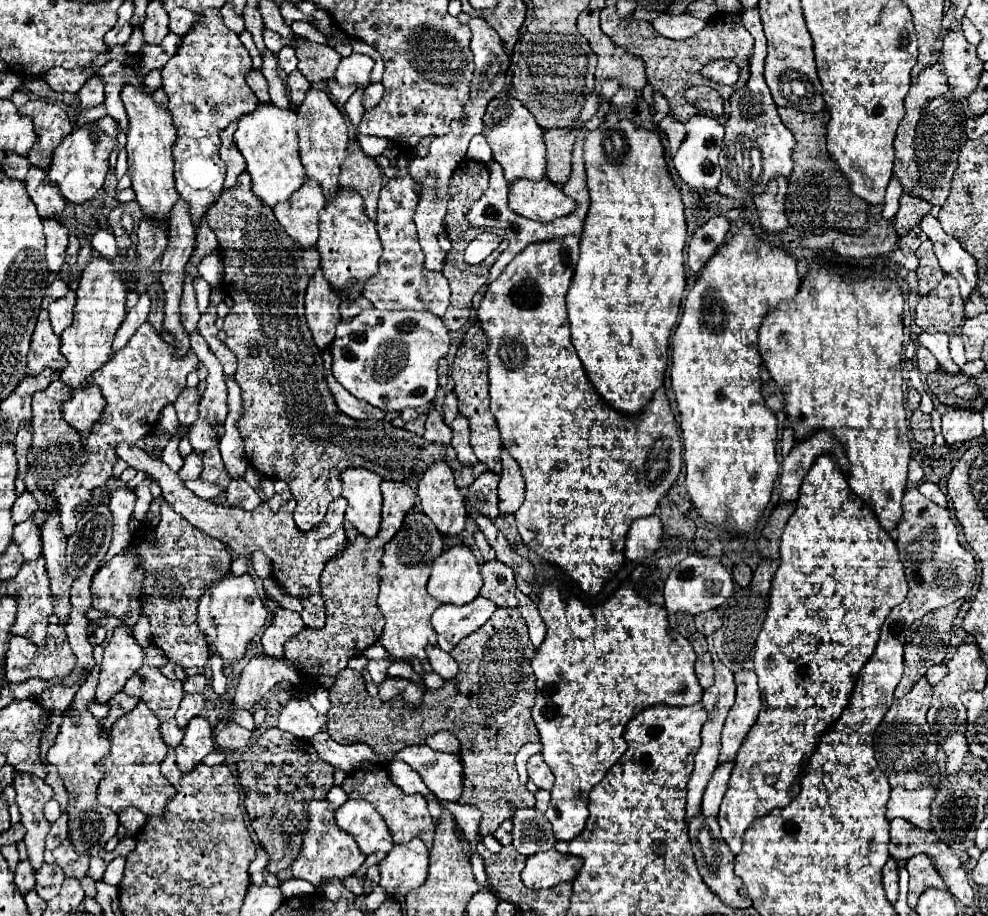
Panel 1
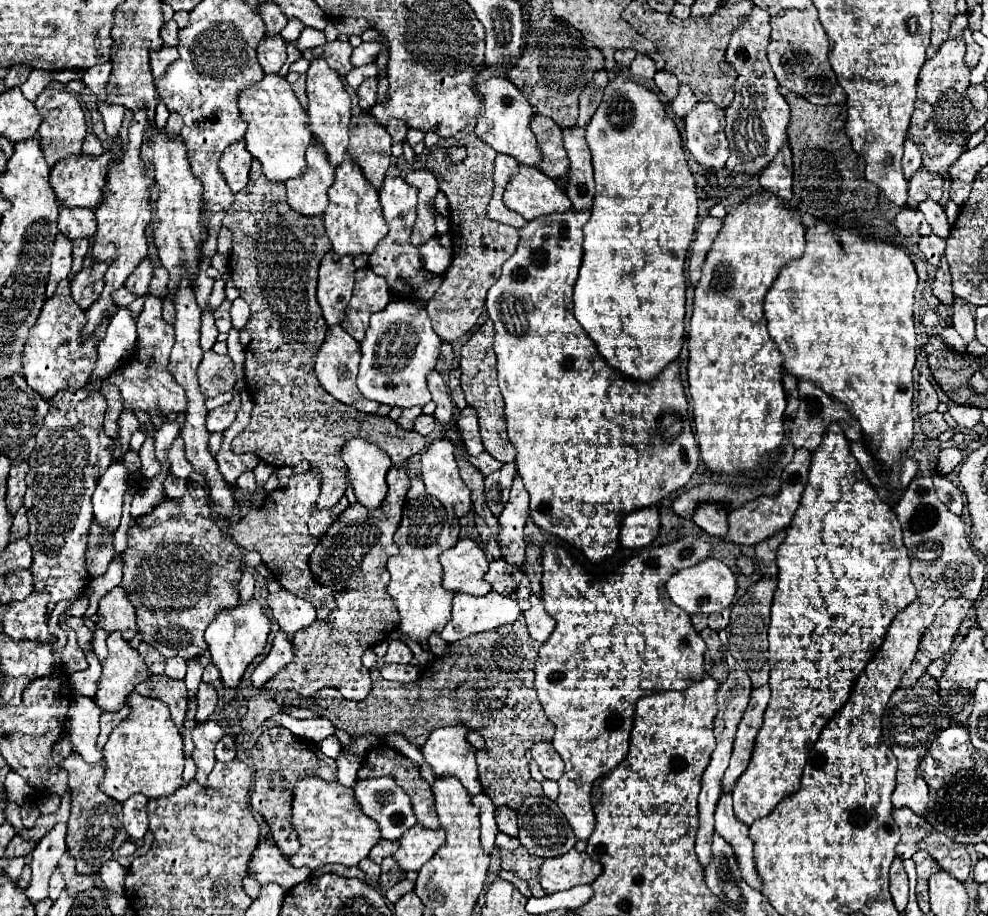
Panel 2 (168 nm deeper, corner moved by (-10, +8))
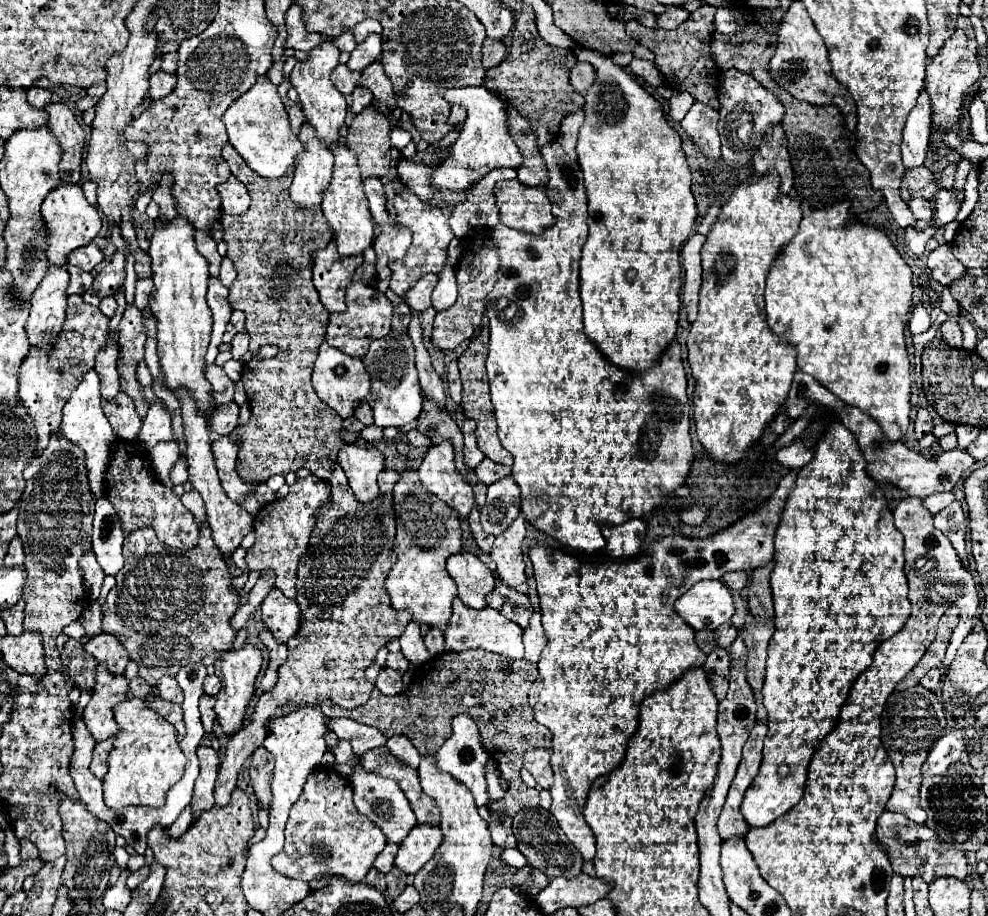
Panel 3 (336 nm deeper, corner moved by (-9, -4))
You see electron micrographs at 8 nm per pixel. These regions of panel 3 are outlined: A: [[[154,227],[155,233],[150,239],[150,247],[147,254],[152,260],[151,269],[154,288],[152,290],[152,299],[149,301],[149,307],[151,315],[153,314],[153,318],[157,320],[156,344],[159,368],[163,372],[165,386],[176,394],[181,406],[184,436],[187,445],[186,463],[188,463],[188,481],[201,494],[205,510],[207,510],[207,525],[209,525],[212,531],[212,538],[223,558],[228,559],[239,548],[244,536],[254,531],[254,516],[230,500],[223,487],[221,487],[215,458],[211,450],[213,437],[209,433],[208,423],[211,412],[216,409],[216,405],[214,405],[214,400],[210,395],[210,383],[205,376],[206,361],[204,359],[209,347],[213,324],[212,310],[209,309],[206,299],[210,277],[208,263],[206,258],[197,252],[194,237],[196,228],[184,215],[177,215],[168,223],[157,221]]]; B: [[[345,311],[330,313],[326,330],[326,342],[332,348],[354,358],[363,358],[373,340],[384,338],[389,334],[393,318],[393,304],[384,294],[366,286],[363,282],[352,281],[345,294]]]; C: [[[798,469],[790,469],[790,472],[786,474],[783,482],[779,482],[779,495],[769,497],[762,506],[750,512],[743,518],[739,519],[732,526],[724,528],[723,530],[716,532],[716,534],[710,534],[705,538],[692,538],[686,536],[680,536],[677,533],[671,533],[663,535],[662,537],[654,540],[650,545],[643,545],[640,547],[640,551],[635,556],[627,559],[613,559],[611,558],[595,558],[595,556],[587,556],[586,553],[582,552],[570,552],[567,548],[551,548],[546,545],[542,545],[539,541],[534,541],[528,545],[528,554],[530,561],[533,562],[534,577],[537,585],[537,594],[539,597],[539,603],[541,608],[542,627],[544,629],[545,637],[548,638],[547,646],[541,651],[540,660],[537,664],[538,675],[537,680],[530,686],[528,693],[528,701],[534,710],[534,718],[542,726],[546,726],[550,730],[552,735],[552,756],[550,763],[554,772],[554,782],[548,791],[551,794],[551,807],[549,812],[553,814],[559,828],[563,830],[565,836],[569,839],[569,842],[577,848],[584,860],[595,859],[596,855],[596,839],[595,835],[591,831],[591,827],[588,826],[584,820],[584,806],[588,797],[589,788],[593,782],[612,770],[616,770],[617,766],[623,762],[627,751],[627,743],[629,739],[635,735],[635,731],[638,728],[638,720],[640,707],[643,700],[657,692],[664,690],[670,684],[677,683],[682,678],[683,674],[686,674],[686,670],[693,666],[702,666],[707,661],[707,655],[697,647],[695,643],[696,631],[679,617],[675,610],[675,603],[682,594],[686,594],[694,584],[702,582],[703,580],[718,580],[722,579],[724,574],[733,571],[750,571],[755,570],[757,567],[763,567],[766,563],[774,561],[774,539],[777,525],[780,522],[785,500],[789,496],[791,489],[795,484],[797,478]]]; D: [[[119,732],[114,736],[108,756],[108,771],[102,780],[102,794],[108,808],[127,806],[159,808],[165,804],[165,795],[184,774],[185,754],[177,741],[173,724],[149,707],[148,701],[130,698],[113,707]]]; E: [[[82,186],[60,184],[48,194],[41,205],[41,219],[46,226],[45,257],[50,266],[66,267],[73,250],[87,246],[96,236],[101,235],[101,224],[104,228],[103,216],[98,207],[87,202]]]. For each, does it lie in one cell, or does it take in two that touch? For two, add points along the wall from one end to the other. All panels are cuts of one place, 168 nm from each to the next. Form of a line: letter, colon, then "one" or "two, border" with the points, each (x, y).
A: two, border (175, 393), (178, 390), (185, 390), (195, 402), (199, 413), (208, 422)
B: one
C: one
D: one
E: one

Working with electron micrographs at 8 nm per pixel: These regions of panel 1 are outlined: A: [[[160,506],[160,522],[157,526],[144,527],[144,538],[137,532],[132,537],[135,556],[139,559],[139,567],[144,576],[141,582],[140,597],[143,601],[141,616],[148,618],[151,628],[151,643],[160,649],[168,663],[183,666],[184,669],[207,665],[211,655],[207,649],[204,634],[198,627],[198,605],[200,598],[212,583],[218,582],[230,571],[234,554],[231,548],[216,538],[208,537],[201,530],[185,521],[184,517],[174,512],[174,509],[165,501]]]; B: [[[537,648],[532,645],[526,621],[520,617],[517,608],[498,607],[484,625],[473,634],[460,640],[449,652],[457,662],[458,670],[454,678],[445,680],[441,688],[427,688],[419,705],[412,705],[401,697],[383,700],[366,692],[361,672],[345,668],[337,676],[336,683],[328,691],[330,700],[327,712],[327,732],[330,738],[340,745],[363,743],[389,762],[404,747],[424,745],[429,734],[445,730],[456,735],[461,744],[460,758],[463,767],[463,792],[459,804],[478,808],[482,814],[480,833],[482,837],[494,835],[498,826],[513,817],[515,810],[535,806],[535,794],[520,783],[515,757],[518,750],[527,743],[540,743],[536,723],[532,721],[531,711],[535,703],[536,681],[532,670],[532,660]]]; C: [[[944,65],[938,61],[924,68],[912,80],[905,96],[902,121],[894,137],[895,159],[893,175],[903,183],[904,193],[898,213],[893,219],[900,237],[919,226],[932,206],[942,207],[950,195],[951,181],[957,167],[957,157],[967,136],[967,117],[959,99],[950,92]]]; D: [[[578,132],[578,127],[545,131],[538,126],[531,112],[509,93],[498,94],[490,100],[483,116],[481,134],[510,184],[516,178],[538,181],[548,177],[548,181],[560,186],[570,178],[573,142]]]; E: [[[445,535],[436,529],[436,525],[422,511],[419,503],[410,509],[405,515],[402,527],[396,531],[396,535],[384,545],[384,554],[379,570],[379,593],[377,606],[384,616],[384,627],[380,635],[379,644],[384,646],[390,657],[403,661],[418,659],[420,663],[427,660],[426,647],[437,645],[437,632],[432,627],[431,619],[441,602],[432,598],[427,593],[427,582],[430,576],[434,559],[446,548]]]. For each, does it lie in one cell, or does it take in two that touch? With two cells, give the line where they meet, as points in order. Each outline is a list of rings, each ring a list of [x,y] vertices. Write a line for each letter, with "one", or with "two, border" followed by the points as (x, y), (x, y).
A: one
B: one
C: two, border (904, 193), (918, 195), (933, 205)
D: two, border (545, 131), (542, 135), (544, 157), (546, 160), (545, 176)
E: one

